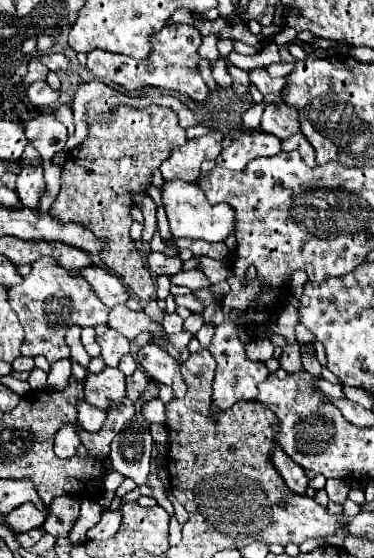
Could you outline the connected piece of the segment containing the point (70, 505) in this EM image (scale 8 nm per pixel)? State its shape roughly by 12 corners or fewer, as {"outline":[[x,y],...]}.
{"outline":[[57,497],[43,529],[67,537],[79,517],[77,497]]}

